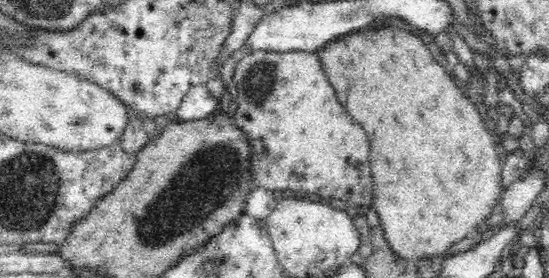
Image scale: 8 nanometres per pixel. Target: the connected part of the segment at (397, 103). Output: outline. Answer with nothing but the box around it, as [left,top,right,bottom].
[316,26,503,260]

